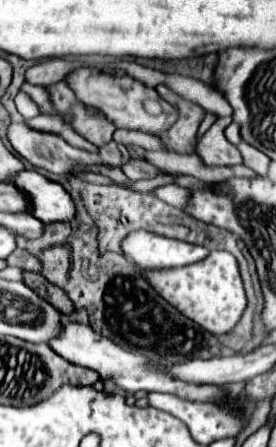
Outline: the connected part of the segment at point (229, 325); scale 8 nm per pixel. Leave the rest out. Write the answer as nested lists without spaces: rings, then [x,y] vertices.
[[[224,250],[210,252],[206,260],[190,264],[186,268],[144,272],[144,276],[150,280],[150,284],[154,284],[154,288],[158,288],[158,294],[162,298],[174,304],[174,308],[178,308],[184,316],[190,316],[190,320],[198,322],[202,328],[214,334],[228,334],[230,330],[234,330],[248,306],[238,262],[230,252]]]

